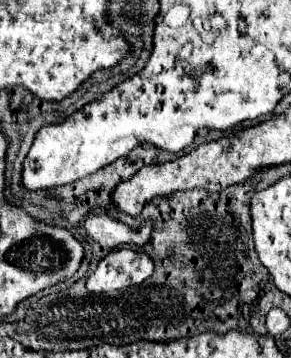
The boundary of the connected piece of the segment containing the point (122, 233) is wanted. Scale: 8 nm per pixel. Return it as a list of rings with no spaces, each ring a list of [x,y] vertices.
[[[92,215],[84,223],[86,233],[98,241],[104,249],[115,249],[124,243],[134,243],[144,247],[150,243],[152,235],[152,221],[146,221],[140,229],[132,229],[126,223],[112,219],[108,215]]]

